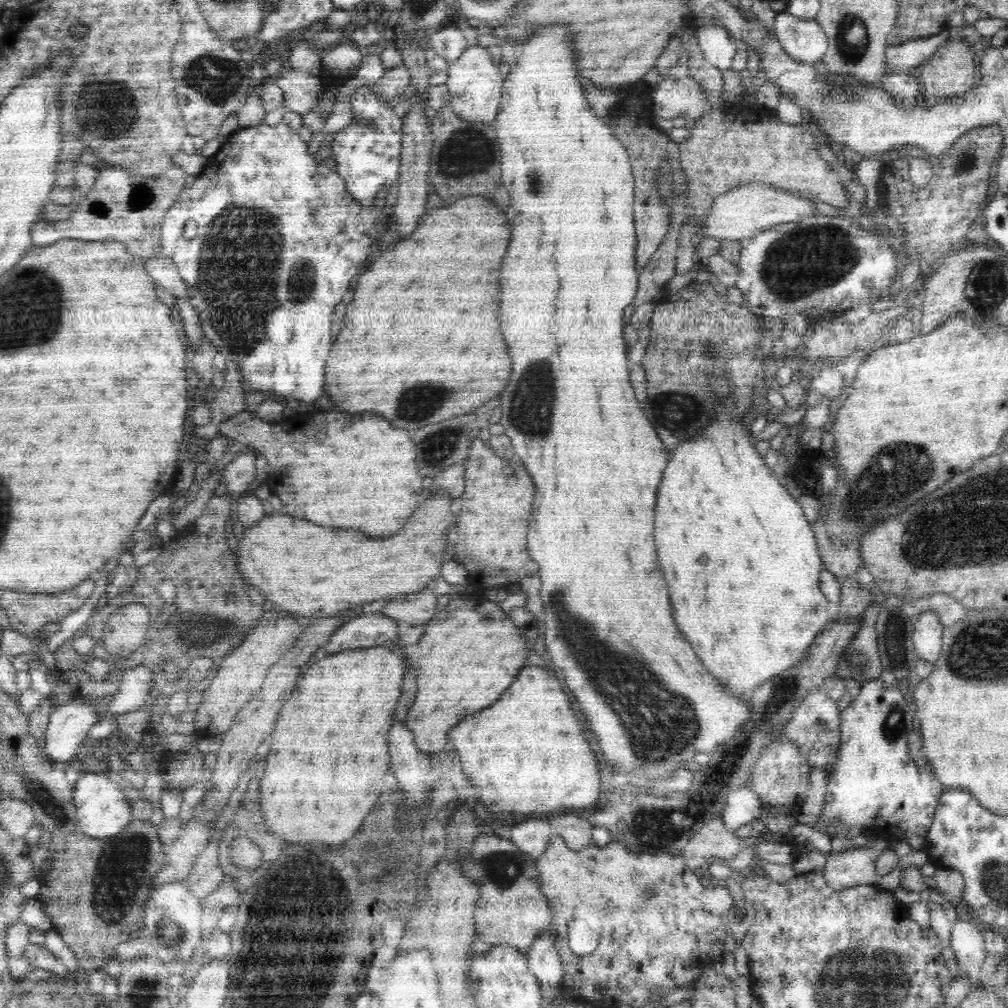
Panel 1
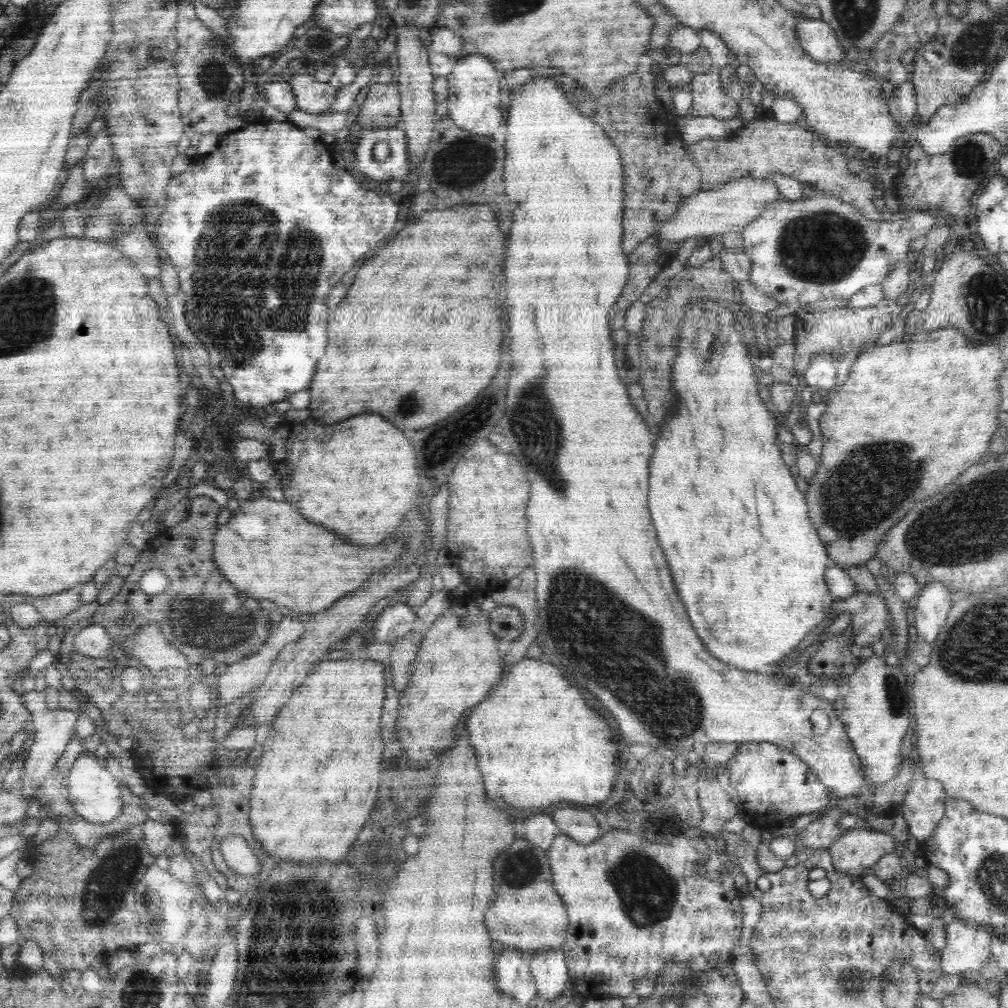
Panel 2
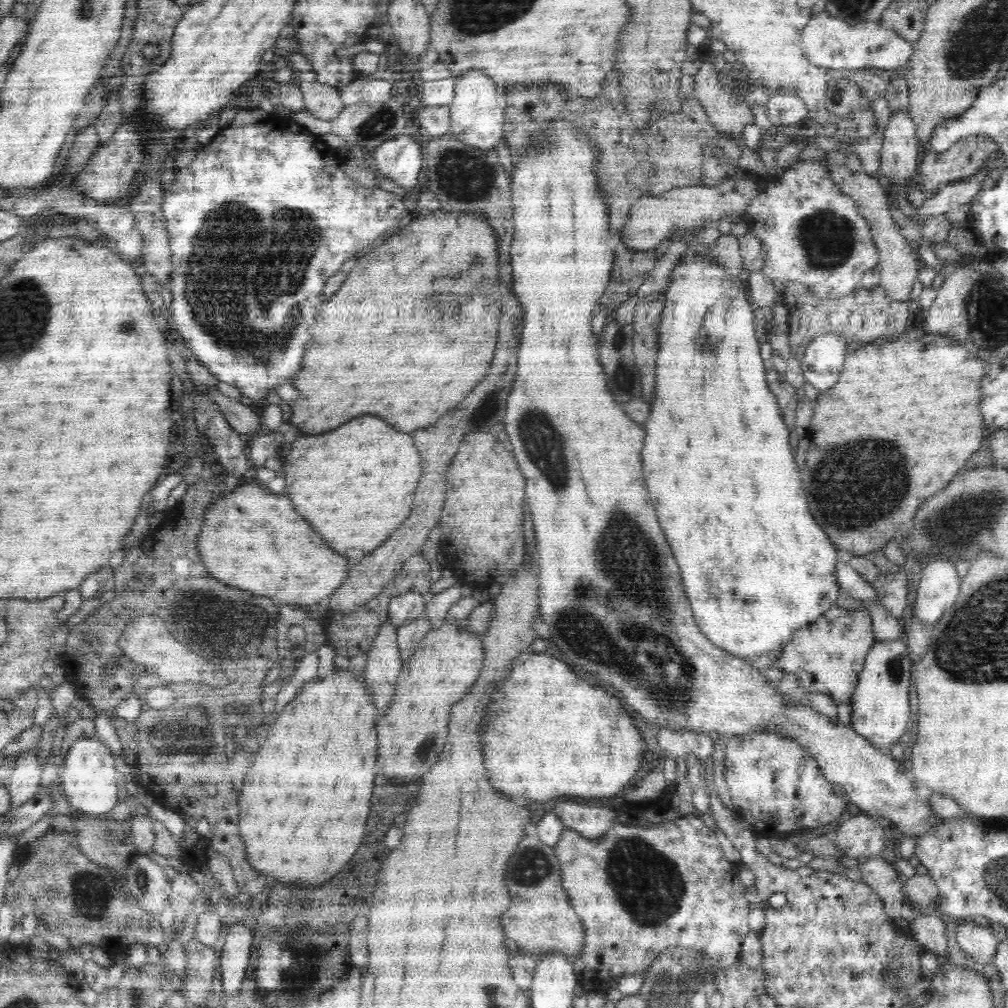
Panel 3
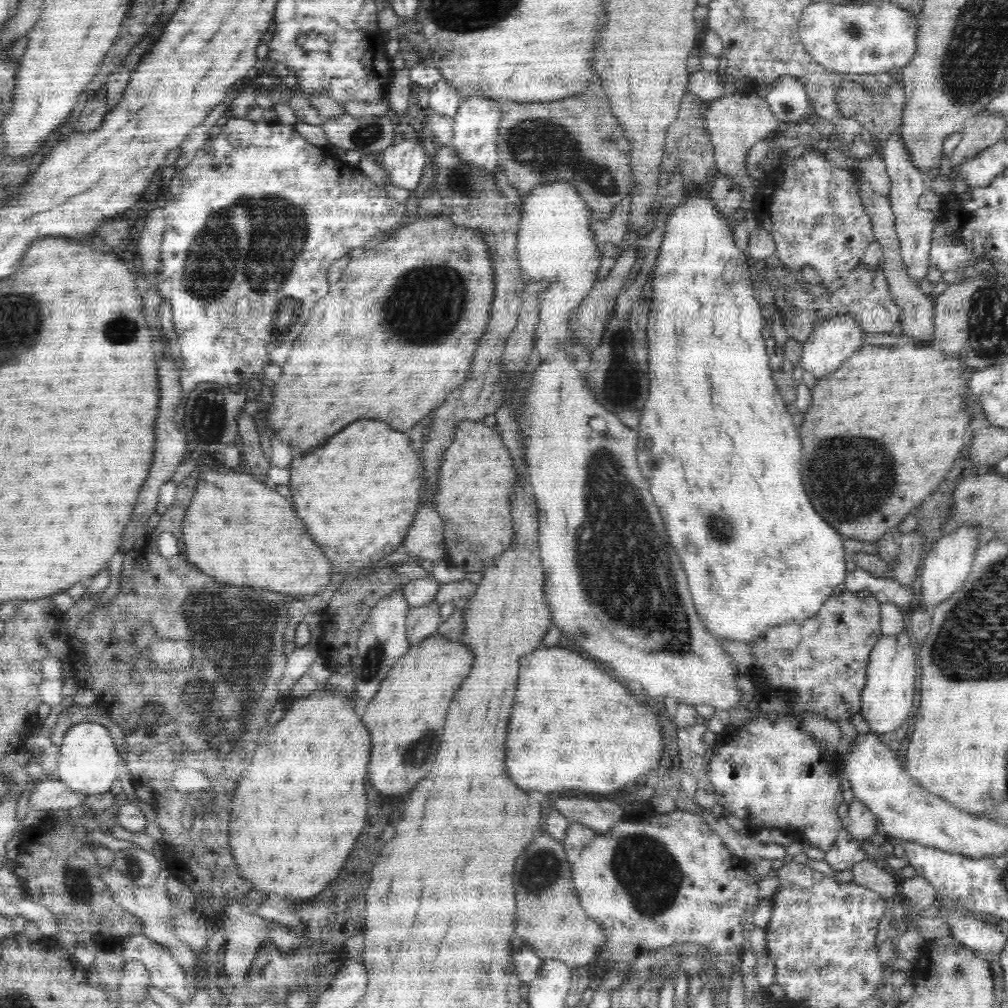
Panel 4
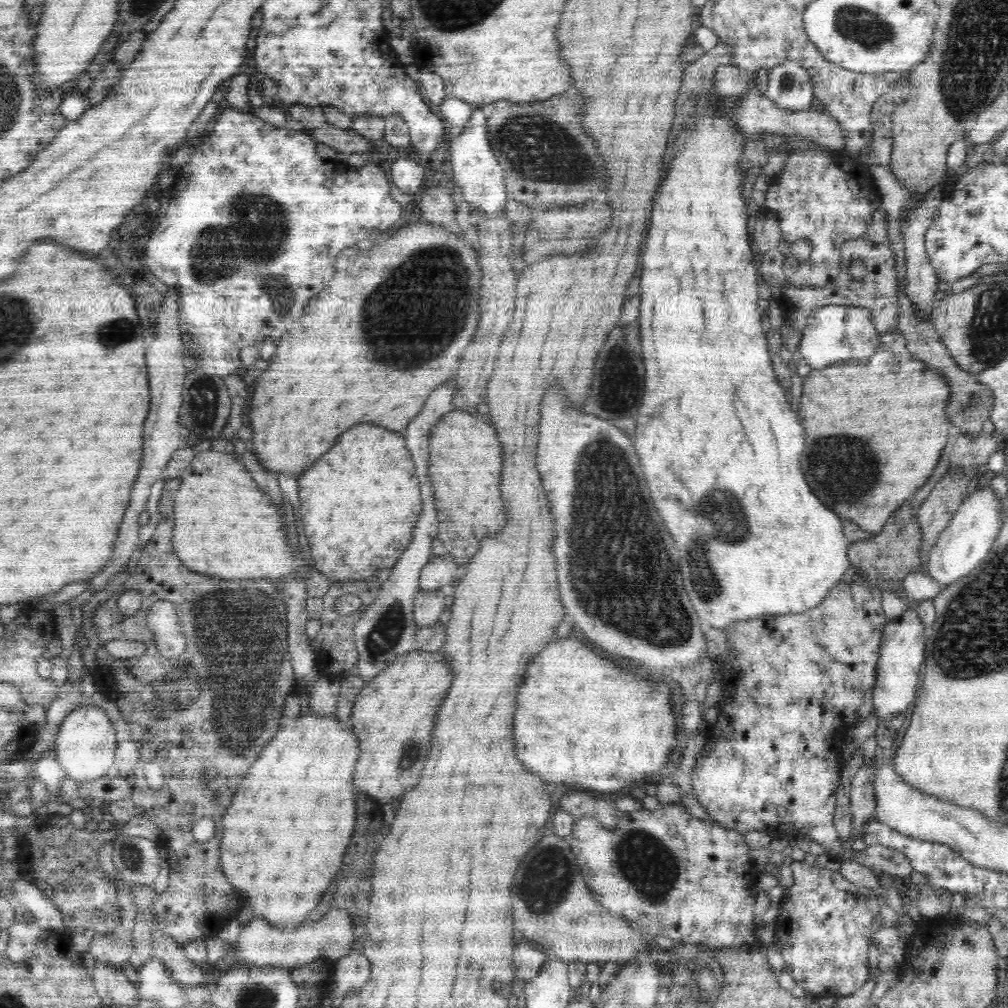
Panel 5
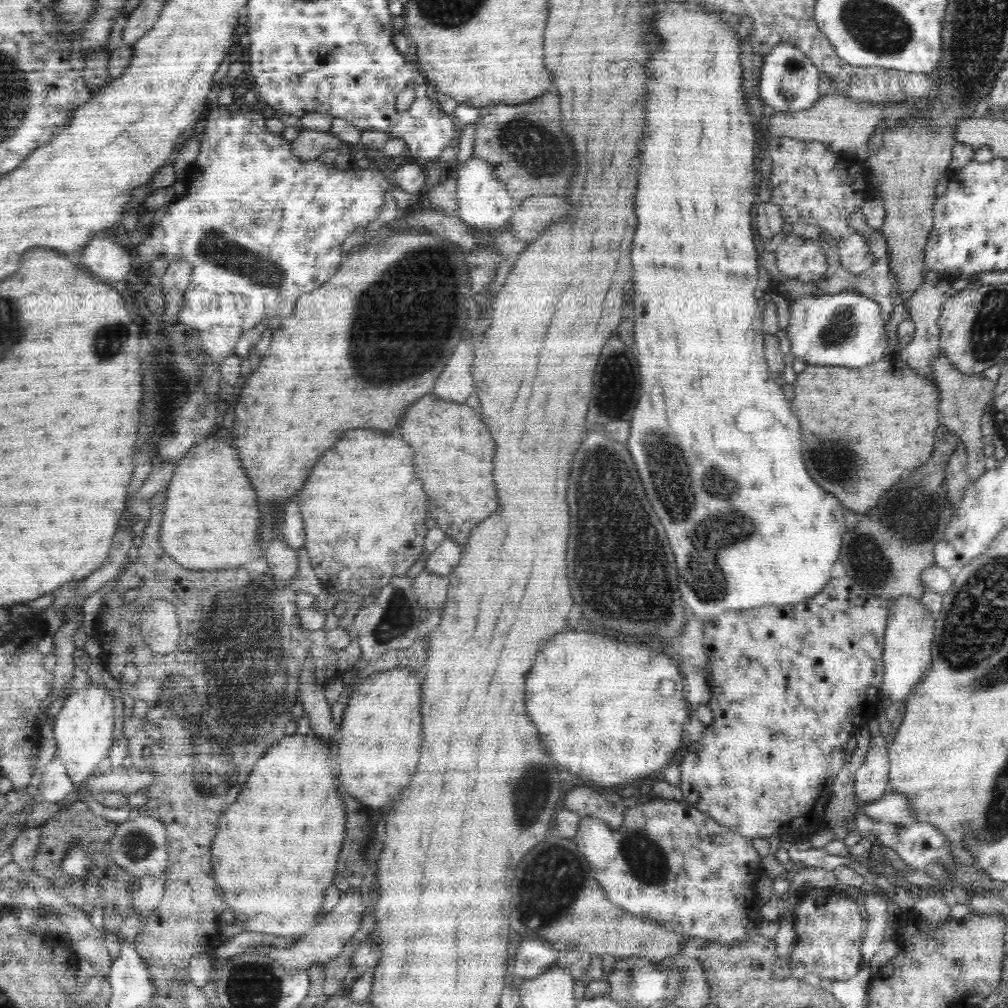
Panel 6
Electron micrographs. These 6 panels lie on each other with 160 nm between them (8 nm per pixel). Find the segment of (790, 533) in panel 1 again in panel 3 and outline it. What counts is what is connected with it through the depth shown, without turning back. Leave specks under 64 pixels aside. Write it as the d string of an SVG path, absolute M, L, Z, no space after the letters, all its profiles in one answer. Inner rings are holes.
M712 246L706 248L704 252L691 252L691 248L688 248L684 258L678 260L676 268L672 270L670 282L665 289L665 308L662 310L660 328L658 328L658 354L656 356L656 384L658 386L656 386L656 398L652 404L652 412L646 420L646 442L644 442L644 452L642 452L642 464L644 464L644 478L648 482L648 486L646 486L648 494L654 502L658 522L666 534L666 540L668 540L668 544L672 544L672 554L680 566L686 596L692 604L696 624L718 648L732 656L749 660L754 656L766 654L766 652L771 653L780 648L782 644L790 642L792 636L799 629L812 624L836 605L840 590L835 577L835 566L838 562L836 552L838 550L828 539L826 532L821 530L821 526L815 521L815 518L808 514L807 497L801 485L801 474L789 445L790 430L784 423L778 400L766 382L767 370L764 367L764 361L760 358L759 343L754 335L755 314L746 299L746 288L737 276L728 274L711 258L711 248ZM714 308L718 308L718 318L710 320L710 324L708 324L706 314L708 312L714 314Z

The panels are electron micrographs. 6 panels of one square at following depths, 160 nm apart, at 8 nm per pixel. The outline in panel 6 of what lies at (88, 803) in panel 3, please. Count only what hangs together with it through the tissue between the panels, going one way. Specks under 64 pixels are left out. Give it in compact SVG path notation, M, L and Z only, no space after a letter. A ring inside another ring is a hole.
M76 686L63 703L62 710L54 719L56 754L66 766L74 788L80 791L81 784L92 776L94 768L108 756L114 740L114 701L106 687Z

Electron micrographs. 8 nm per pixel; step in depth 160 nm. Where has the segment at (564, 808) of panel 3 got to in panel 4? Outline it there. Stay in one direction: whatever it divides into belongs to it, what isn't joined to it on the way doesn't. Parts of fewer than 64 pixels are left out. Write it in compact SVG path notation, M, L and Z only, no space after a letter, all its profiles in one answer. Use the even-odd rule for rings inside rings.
M560 798L556 800L556 810L560 810L570 822L581 822L598 833L610 830L624 816L623 806L591 798Z

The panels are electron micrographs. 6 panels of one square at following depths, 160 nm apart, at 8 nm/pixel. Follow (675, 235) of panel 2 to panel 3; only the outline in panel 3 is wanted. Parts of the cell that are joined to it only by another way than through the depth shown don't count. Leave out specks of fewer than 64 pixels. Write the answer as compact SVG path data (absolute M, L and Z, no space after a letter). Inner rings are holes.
M741 173L711 186L678 187L660 196L650 194L638 198L635 206L628 214L628 222L620 232L620 240L626 246L636 250L650 250L660 246L674 230L706 228L712 221L724 216L742 216L751 206L754 198L760 194L760 186L752 177Z

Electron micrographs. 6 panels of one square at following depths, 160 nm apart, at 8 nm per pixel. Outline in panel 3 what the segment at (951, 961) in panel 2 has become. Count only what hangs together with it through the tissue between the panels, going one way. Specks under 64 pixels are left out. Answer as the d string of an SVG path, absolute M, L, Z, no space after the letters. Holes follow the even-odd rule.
M970 920L959 921L955 937L958 946L977 966L993 962L999 942L990 927L978 926Z

